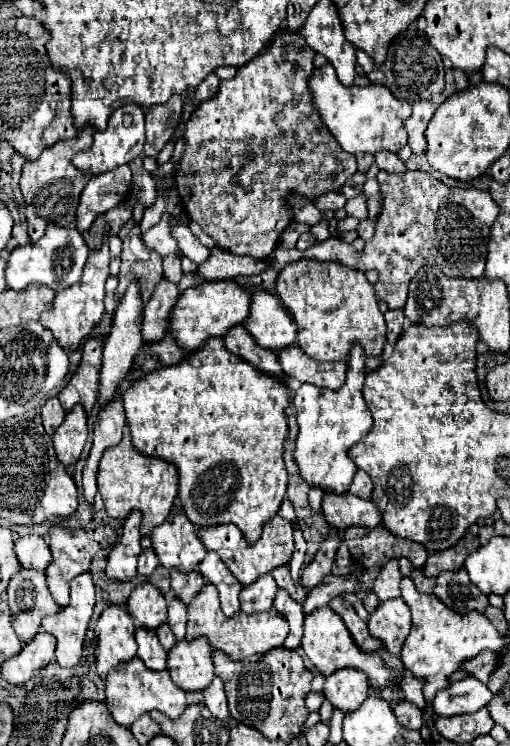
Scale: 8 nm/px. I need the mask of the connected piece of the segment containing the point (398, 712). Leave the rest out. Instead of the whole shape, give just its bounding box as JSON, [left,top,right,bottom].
[393,702,423,730]

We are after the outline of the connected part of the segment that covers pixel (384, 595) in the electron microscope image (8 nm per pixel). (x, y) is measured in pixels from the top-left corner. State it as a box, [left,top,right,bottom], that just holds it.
[373,560,401,602]

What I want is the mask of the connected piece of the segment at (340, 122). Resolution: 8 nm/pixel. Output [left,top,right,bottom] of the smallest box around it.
[309,62,411,154]

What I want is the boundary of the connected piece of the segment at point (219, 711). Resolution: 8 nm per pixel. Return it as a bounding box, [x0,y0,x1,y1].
[203,678,229,724]

